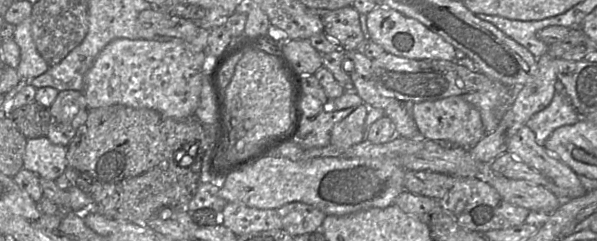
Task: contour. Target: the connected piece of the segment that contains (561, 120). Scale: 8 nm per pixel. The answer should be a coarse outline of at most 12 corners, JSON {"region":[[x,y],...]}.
{"region":[[556,82],[550,104],[525,126],[543,145],[555,129],[580,118]]}

